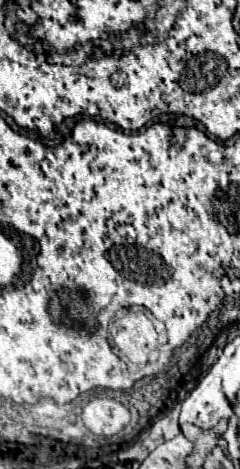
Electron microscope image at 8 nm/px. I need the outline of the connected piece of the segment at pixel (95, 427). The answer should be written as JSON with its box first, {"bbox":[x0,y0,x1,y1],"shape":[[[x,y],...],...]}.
{"bbox":[81,397,131,437],"shape":[[[93,397],[83,407],[81,419],[93,435],[111,437],[129,423],[131,415],[129,409],[113,397]]]}

